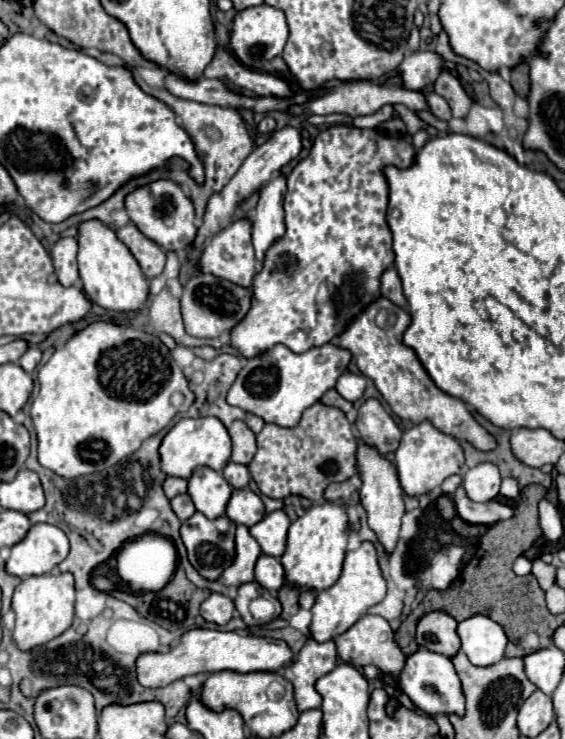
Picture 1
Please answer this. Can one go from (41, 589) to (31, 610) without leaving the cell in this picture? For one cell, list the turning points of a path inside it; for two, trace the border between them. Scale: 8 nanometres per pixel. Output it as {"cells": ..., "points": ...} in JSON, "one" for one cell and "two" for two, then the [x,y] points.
{"cells":"one","points":[[40,602]]}

